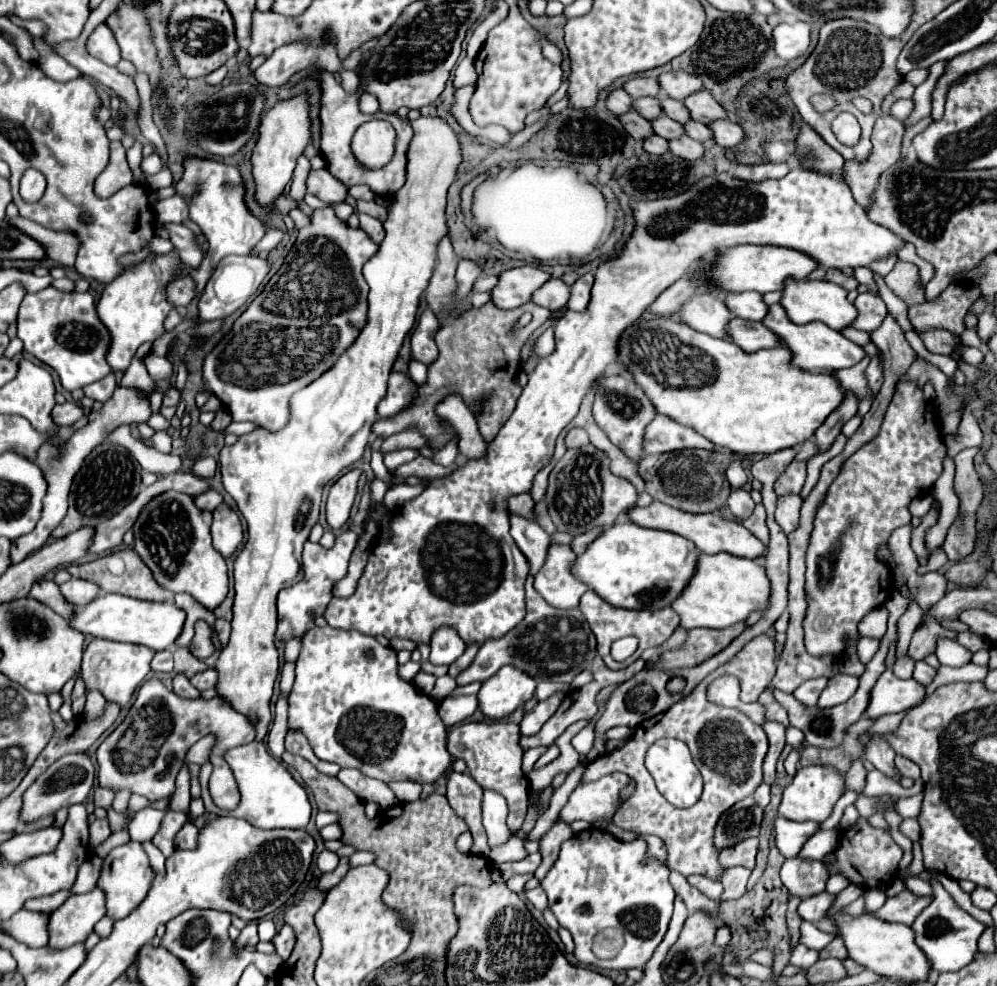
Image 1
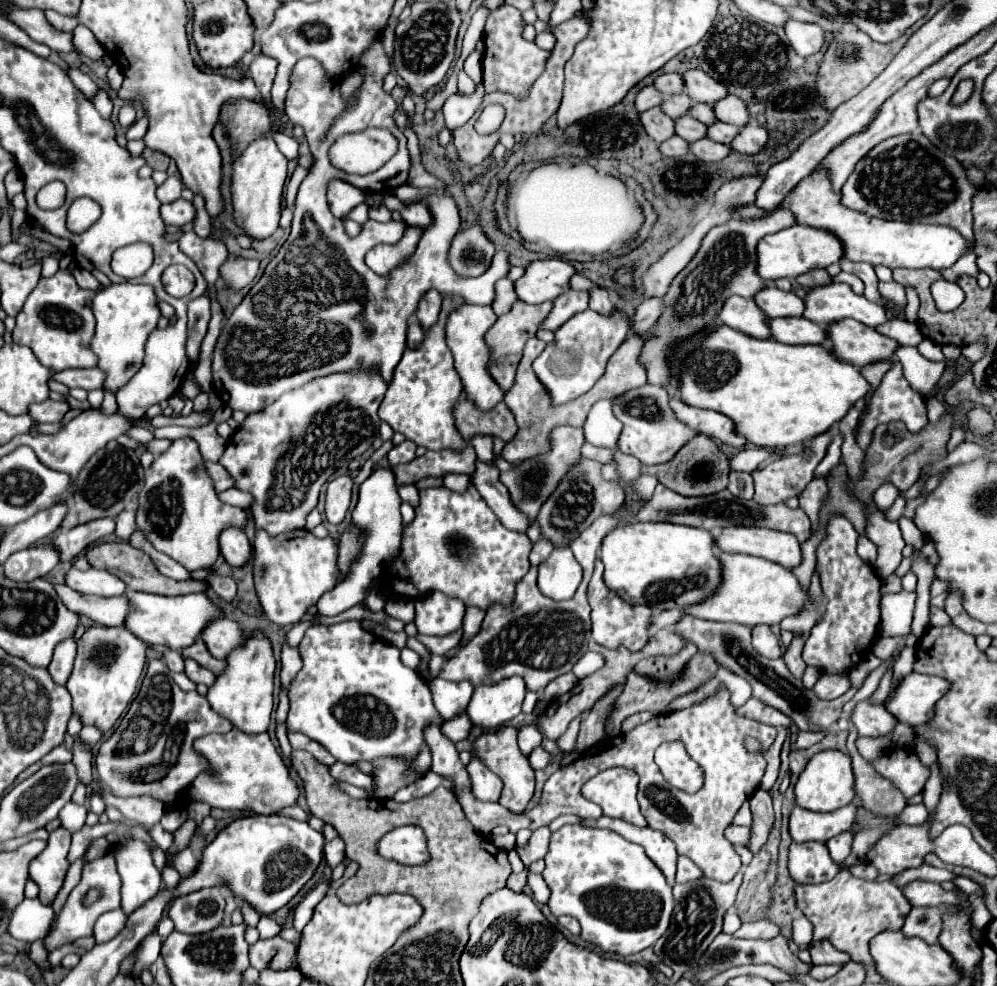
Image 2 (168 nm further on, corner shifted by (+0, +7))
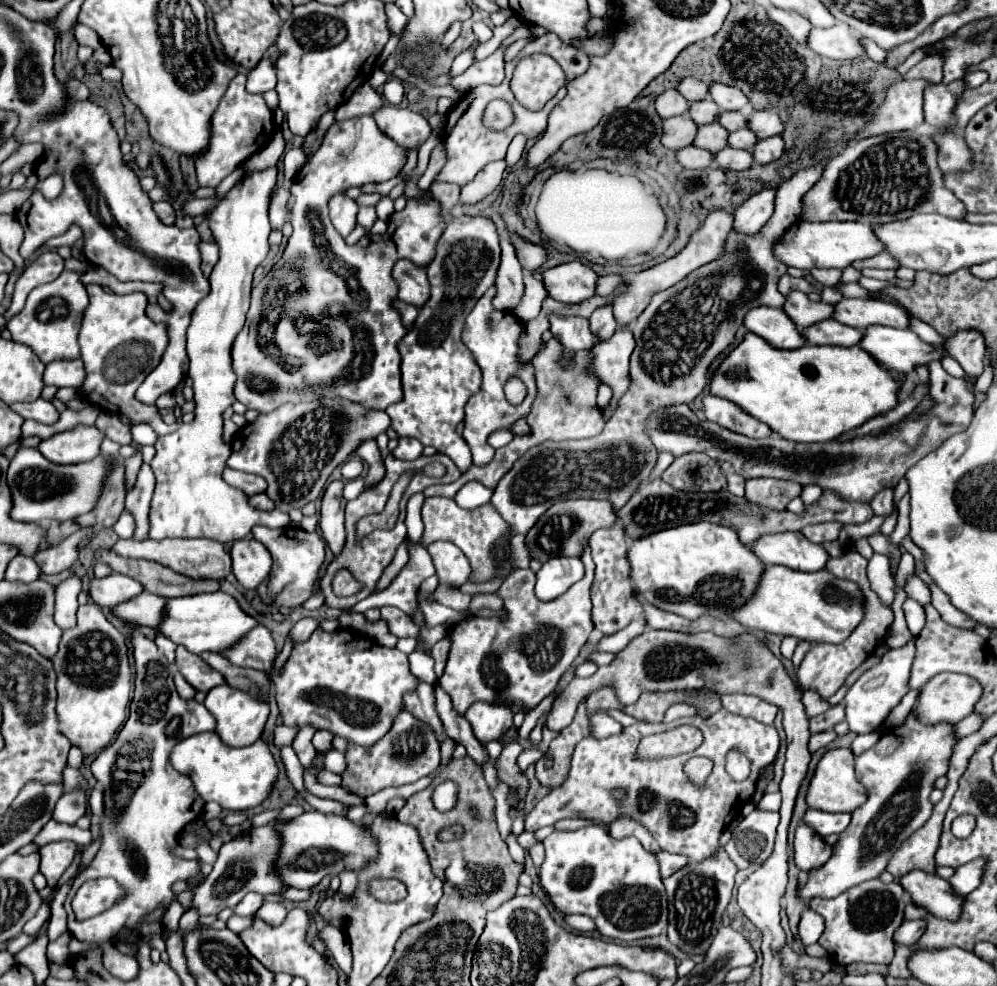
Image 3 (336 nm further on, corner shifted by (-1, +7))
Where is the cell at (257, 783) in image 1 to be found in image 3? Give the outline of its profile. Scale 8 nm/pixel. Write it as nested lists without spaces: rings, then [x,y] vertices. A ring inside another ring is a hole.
[[[200,732],[180,744],[170,754],[170,764],[176,772],[188,776],[196,792],[206,802],[218,802],[224,810],[250,810],[256,808],[270,794],[272,782],[278,776],[276,762],[268,746],[258,740],[246,748],[232,748],[220,740],[216,732]]]

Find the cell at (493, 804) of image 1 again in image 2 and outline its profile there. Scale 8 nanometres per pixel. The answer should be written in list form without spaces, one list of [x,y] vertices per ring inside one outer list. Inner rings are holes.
[[[471,758],[467,772],[471,776],[473,782],[473,794],[477,796],[477,800],[491,800],[497,802],[501,796],[501,778],[495,776],[493,772],[489,772],[489,768],[479,760],[479,758]]]

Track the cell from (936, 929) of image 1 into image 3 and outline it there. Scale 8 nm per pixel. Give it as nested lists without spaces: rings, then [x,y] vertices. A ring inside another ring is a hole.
[[[904,920],[902,926],[894,932],[896,944],[914,944],[924,934],[926,922],[922,920]]]

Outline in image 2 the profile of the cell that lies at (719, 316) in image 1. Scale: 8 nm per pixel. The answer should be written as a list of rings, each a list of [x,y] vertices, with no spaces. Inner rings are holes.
[[[729,296],[729,300],[725,300],[717,318],[729,328],[743,332],[747,336],[769,338],[769,328],[765,324],[767,316],[749,298]]]

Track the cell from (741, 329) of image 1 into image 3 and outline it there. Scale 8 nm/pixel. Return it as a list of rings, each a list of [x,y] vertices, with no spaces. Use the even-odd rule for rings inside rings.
[[[834,318],[814,324],[812,328],[806,328],[802,334],[806,336],[808,344],[832,344],[832,346],[846,346],[846,348],[860,344],[864,336],[862,330],[840,324]]]

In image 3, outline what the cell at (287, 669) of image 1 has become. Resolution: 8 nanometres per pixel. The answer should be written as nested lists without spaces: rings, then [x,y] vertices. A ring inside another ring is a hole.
[[[408,542],[408,550],[410,550],[410,560],[400,570],[400,574],[392,580],[392,584],[386,590],[358,602],[350,612],[364,613],[364,610],[376,608],[376,606],[380,608],[396,606],[406,614],[412,614],[418,608],[418,602],[416,602],[418,588],[428,576],[434,574],[434,562],[430,560],[430,554],[426,548],[418,548],[418,546],[414,548],[412,542]]]

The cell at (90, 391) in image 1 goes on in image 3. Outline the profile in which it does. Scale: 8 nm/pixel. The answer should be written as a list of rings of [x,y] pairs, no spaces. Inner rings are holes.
[[[80,358],[78,360],[54,360],[54,364],[46,364],[44,384],[56,386],[56,388],[64,388],[64,386],[80,388],[84,376],[86,374],[84,374],[84,366]]]

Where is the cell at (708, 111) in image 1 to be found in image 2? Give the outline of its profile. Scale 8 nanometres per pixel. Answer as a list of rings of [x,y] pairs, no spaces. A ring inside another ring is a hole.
[[[733,94],[725,96],[725,100],[717,100],[717,104],[711,104],[711,108],[715,112],[715,118],[721,122],[727,122],[733,126],[745,126],[747,124],[749,112],[745,108],[745,102]]]

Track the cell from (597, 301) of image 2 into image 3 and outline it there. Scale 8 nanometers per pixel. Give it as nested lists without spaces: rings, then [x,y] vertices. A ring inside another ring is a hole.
[[[602,306],[590,316],[590,330],[594,332],[594,336],[600,338],[600,342],[608,340],[614,334],[614,328],[616,320],[612,316],[612,306]]]

